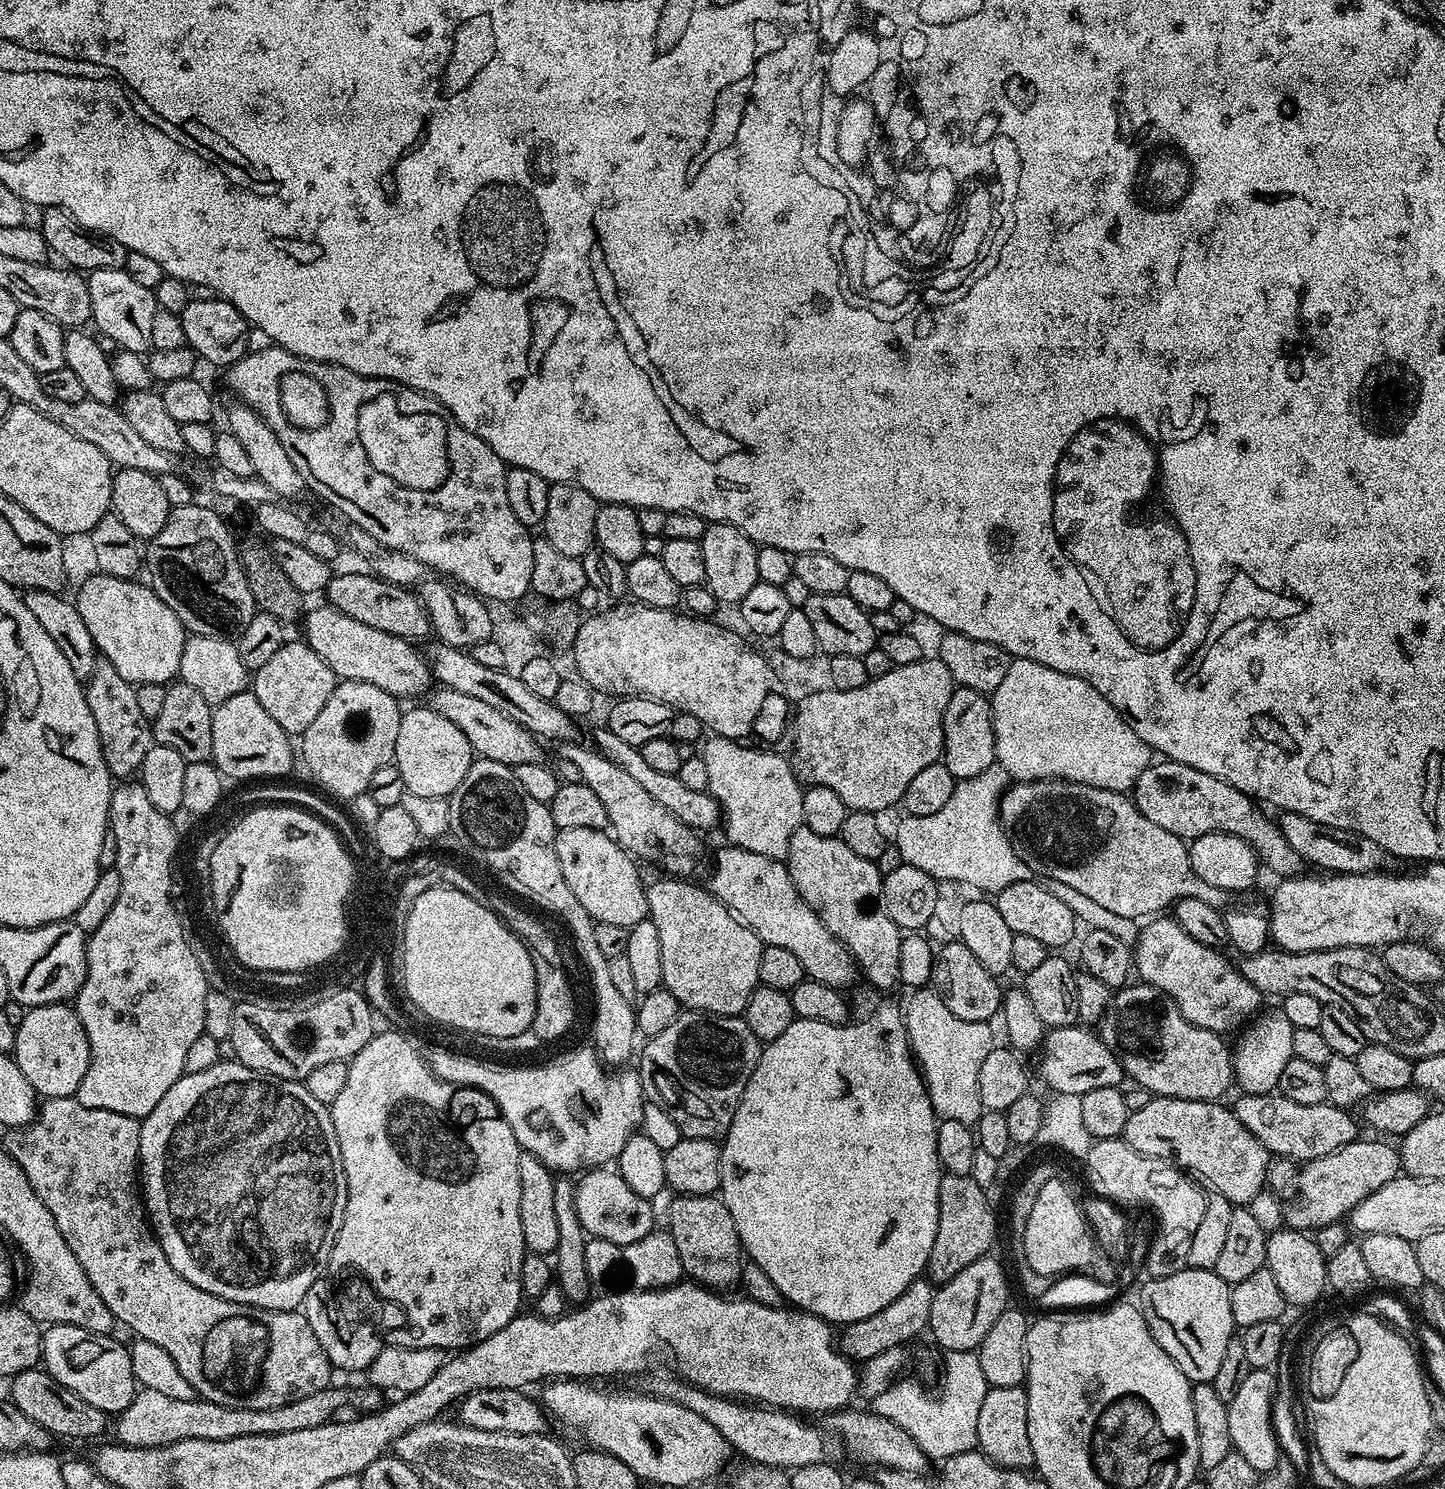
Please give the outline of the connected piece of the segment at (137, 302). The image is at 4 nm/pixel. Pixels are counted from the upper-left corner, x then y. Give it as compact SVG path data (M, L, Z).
M123 268L114 270L94 270L87 273L88 289L90 290L91 323L95 330L107 337L114 338L118 348L130 352L144 354L152 348L150 334L154 323L156 293L153 289L134 282L130 274Z

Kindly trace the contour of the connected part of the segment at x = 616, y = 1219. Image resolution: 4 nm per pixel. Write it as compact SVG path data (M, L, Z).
M601 1166L585 1171L580 1178L574 1184L574 1206L578 1222L589 1237L606 1238L606 1242L623 1246L638 1242L638 1238L646 1238L646 1234L650 1234L657 1227L656 1212L652 1209L653 1201L634 1194L634 1190L630 1190L630 1186L626 1186L626 1182L620 1177L619 1171Z

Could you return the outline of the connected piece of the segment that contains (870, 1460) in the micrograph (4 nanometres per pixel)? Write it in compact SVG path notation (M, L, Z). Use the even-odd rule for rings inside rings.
M849 1406L841 1411L831 1413L827 1417L827 1431L840 1436L844 1443L844 1448L856 1460L861 1460L864 1464L880 1464L881 1469L893 1468L903 1472L923 1473L924 1468L930 1464L930 1460L924 1452L915 1444L914 1438L902 1430L901 1426L896 1426L890 1422L889 1418L880 1417L878 1413L869 1410L867 1407L856 1408Z

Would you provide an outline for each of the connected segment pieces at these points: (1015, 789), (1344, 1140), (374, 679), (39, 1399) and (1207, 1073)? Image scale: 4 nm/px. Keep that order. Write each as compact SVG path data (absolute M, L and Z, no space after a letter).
M1022 780L1012 782L1009 783L1004 795L1000 797L1000 825L1010 842L1010 846L1014 846L1014 854L1018 854L1018 858L1022 858L1022 862L1026 862L1026 866L1030 866L1030 870L1034 870L1037 877L1061 881L1064 885L1069 885L1071 889L1078 890L1085 898L1091 898L1095 903L1103 906L1105 910L1111 910L1113 914L1119 914L1121 918L1130 918L1137 922L1143 921L1145 918L1155 918L1167 913L1182 898L1198 898L1209 906L1218 909L1223 909L1229 903L1229 901L1227 902L1227 900L1230 900L1229 892L1218 886L1210 886L1210 882L1205 882L1204 879L1198 878L1198 874L1194 874L1194 870L1188 861L1189 845L1185 841L1179 840L1174 834L1170 834L1170 830L1162 830L1162 826L1150 822L1150 818L1146 818L1146 814L1138 811L1135 803L1123 792L1102 790L1098 786L1086 786L1069 780Z
M1254 1093L1241 1095L1241 1100L1234 1104L1238 1122L1262 1142L1262 1146L1273 1157L1307 1162L1322 1158L1342 1146L1358 1139L1356 1120L1351 1111L1335 1108L1330 1103L1302 1106L1302 1102L1290 1102L1290 1098L1279 1094L1264 1095Z
M323 607L314 609L312 613L309 611L303 617L303 639L341 681L370 682L397 698L420 696L433 687L432 671L428 668L427 659L421 649L420 652L416 649L419 647L413 641L403 640L394 634L382 634L382 630L374 630L342 614L337 608Z
M37 1366L30 1370L22 1370L16 1376L11 1377L12 1396L10 1402L26 1418L38 1422L53 1437L65 1436L68 1440L92 1440L100 1436L104 1431L109 1431L109 1413L98 1410L98 1406L90 1406L74 1390L58 1383L53 1376L43 1367Z
M1132 982L1127 986L1119 989L1113 995L1110 1006L1104 1011L1104 1017L1100 1019L1098 1025L1098 1035L1100 1041L1105 1044L1118 1058L1118 1062L1124 1067L1124 1075L1133 1085L1146 1089L1152 1096L1169 1096L1170 1098L1186 1098L1187 1100L1215 1100L1221 1099L1220 1095L1227 1090L1228 1087L1232 1088L1234 1084L1233 1069L1232 1069L1232 1055L1229 1045L1224 1045L1225 1037L1218 1032L1211 1032L1202 1026L1194 1026L1194 1022L1190 1022L1187 1018L1180 1013L1176 1003L1173 1000L1159 992L1154 986L1145 984L1143 982Z

